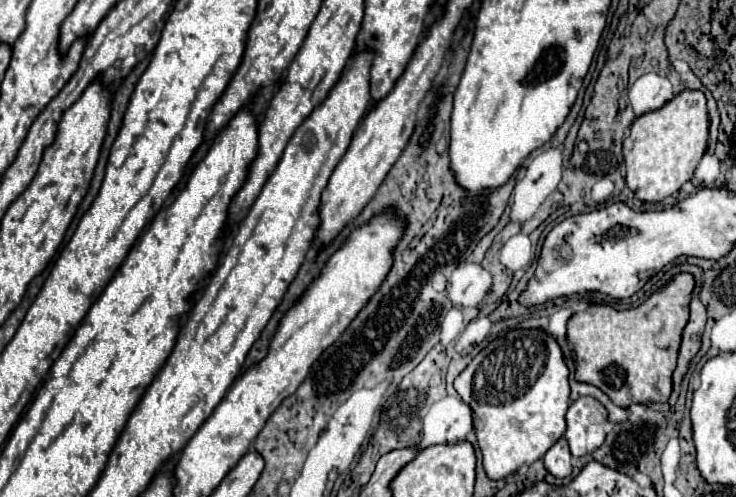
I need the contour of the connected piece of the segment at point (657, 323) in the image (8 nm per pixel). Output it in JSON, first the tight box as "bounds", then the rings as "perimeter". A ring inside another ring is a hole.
{"bounds":[568,273,694,407],"perimeter":[[[678,273],[662,291],[652,293],[640,307],[616,311],[610,305],[590,305],[586,311],[574,313],[568,319],[568,341],[576,353],[576,379],[600,387],[618,407],[632,403],[664,403],[672,393],[672,373],[676,369],[682,331],[690,317],[690,299],[694,277]]]}

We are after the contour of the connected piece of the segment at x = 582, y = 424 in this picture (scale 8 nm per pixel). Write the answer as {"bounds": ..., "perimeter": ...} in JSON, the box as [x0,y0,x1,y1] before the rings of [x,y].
{"bounds":[564,397,608,457],"perimeter":[[[580,397],[570,405],[566,413],[566,423],[568,429],[564,437],[570,443],[570,451],[574,457],[582,457],[604,443],[604,425],[608,423],[608,411],[598,399]]]}

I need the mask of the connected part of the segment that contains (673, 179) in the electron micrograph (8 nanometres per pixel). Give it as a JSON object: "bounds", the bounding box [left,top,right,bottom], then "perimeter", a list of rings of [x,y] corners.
{"bounds":[624,89,708,201],"perimeter":[[[698,89],[680,91],[670,103],[652,113],[644,113],[630,125],[630,135],[624,139],[624,161],[628,167],[626,183],[640,201],[662,201],[692,179],[708,147],[708,127],[706,97]]]}

